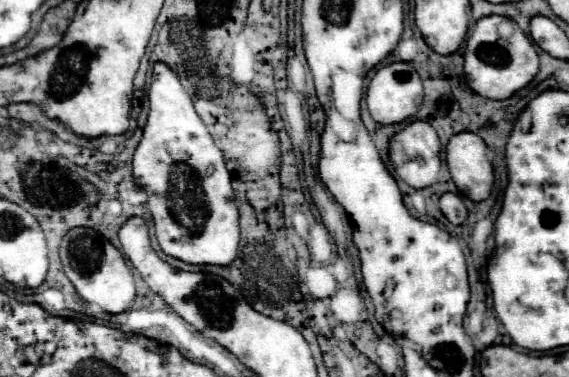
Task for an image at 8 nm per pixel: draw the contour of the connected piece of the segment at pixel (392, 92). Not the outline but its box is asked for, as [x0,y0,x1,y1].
[366,63,424,125]

